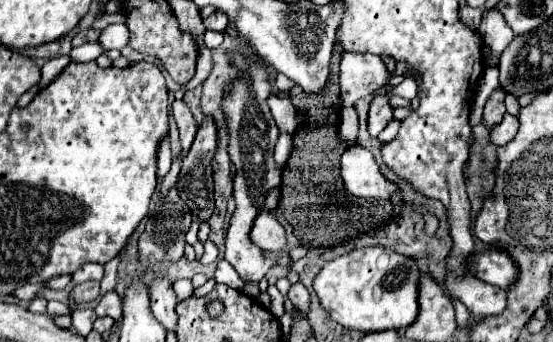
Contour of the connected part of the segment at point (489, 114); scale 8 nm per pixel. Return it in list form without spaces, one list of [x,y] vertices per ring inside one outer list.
[[[500,87],[488,97],[486,107],[484,107],[484,115],[482,115],[482,121],[484,121],[484,125],[486,125],[488,129],[500,125],[504,113],[506,113],[506,109],[504,109],[504,97],[506,97],[506,95],[504,95],[504,91],[502,91]]]

